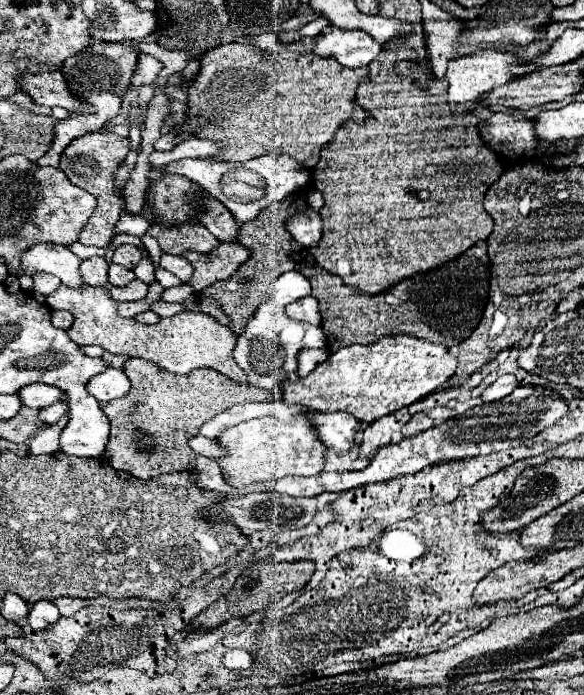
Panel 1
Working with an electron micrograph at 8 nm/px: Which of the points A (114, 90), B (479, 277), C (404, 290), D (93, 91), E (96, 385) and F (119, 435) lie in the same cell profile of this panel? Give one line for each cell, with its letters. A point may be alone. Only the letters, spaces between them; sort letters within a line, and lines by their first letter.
A D
B C
E
F

